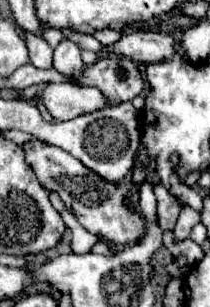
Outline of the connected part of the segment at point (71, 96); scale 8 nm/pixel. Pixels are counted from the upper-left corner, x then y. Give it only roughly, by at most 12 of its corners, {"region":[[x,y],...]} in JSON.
{"region":[[49,83],[43,105],[57,121],[109,107],[97,87]]}

